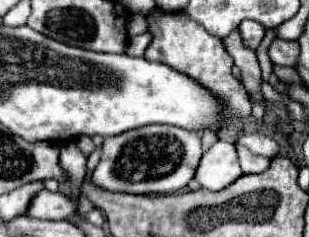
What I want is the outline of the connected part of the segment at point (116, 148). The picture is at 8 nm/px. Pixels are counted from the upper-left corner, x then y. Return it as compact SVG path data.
M150 124L150 128L134 128L122 136L104 138L102 158L92 174L92 182L108 192L126 194L172 194L194 178L202 150L196 132L166 124Z

